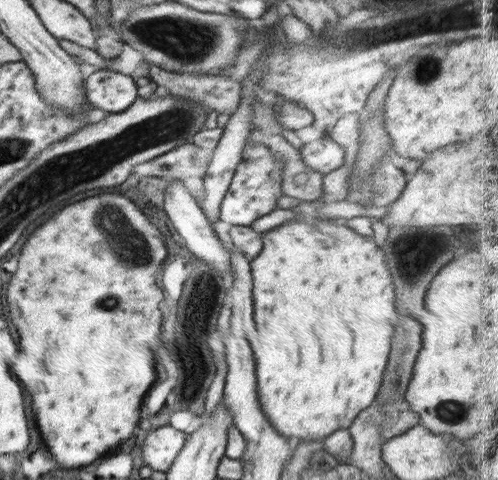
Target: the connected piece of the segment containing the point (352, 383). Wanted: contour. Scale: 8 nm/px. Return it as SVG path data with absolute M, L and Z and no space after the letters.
M304 218L292 220L282 226L272 228L261 235L263 247L260 254L251 260L253 276L253 320L254 334L246 334L249 346L254 356L256 381L258 385L258 400L264 416L270 424L280 432L280 436L292 439L296 444L326 438L329 434L340 429L348 429L353 420L365 408L375 401L380 389L385 366L390 356L391 339L394 332L394 323L398 322L395 306L396 286L392 282L390 270L384 262L384 252L374 244L373 238L362 236L352 228L334 219Z

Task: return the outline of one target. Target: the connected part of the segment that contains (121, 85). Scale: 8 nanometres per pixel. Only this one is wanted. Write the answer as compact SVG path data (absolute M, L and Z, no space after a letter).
M92 69L85 75L85 98L92 107L119 113L138 97L136 79L108 69Z

